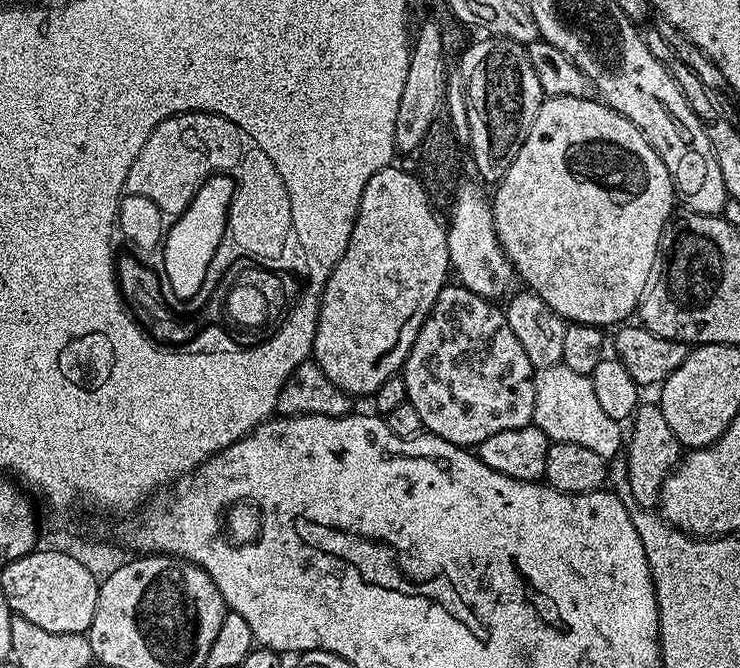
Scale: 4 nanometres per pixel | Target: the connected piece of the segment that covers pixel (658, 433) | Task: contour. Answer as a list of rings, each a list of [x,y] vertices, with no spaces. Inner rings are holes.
[[[641,403],[633,412],[630,421],[632,433],[626,436],[626,454],[628,450],[628,496],[638,506],[655,509],[660,502],[660,491],[664,479],[672,475],[682,459],[682,446],[674,438],[674,430],[666,423],[666,414],[662,414],[659,403]]]

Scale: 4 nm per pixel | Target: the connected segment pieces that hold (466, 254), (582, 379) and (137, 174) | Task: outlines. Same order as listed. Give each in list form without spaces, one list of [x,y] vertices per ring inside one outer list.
[[[475,179],[472,180],[465,184],[457,183],[451,197],[452,217],[446,220],[448,263],[455,279],[463,288],[495,301],[500,298],[496,296],[503,297],[509,291],[507,288],[514,281],[514,269],[496,237],[489,197],[484,197],[483,190],[479,188],[481,185]]]
[[[562,362],[554,366],[542,367],[533,373],[534,414],[533,423],[543,430],[553,443],[574,442],[585,446],[605,460],[611,460],[624,444],[624,430],[621,423],[607,417],[595,397],[592,379],[571,370]]]
[[[180,112],[154,126],[150,138],[146,138],[146,146],[138,150],[138,158],[134,158],[130,174],[126,174],[124,191],[129,197],[141,196],[142,199],[149,200],[160,211],[157,213],[165,217],[181,216],[186,206],[190,206],[194,194],[198,194],[198,190],[208,179],[217,174],[231,173],[237,167],[245,149],[246,137],[238,126],[234,126],[234,122],[213,112]]]

